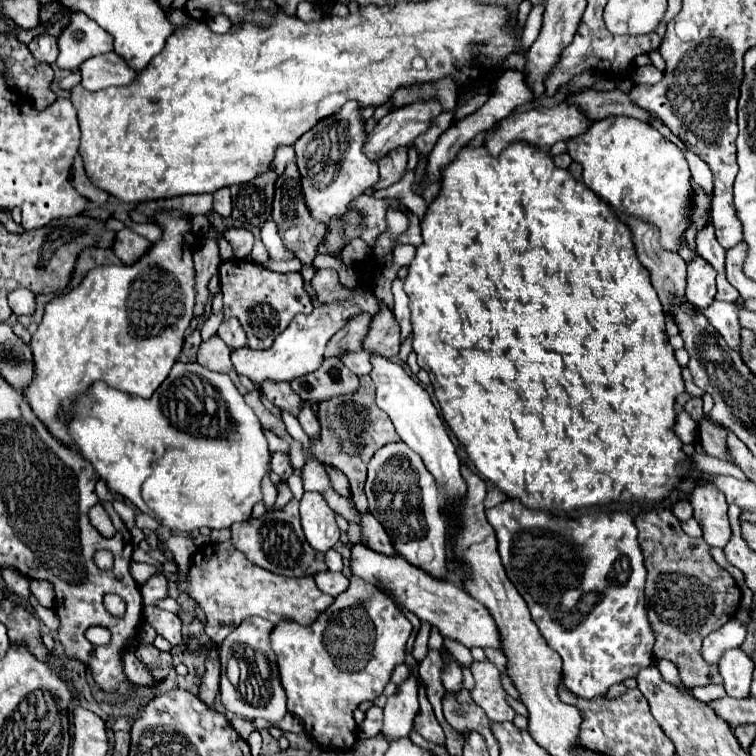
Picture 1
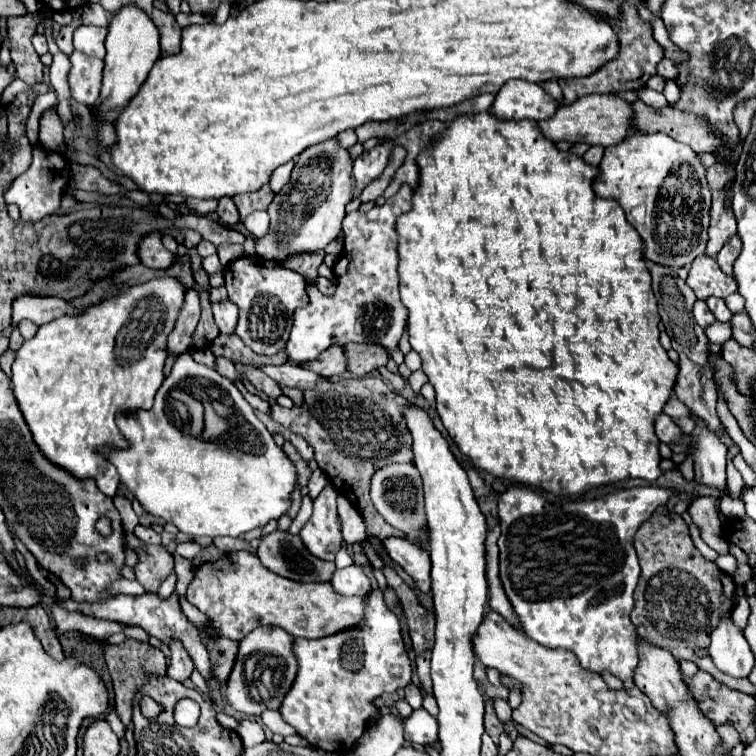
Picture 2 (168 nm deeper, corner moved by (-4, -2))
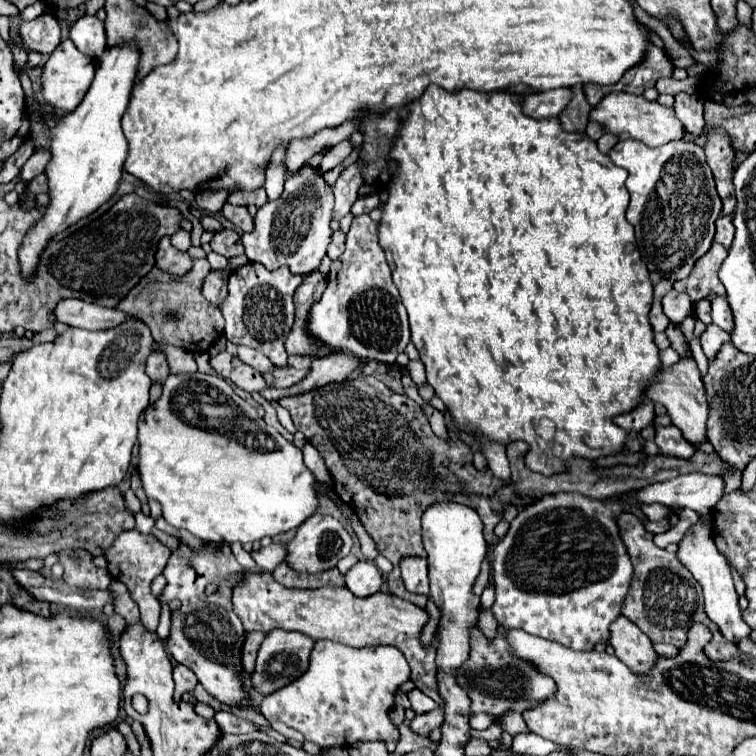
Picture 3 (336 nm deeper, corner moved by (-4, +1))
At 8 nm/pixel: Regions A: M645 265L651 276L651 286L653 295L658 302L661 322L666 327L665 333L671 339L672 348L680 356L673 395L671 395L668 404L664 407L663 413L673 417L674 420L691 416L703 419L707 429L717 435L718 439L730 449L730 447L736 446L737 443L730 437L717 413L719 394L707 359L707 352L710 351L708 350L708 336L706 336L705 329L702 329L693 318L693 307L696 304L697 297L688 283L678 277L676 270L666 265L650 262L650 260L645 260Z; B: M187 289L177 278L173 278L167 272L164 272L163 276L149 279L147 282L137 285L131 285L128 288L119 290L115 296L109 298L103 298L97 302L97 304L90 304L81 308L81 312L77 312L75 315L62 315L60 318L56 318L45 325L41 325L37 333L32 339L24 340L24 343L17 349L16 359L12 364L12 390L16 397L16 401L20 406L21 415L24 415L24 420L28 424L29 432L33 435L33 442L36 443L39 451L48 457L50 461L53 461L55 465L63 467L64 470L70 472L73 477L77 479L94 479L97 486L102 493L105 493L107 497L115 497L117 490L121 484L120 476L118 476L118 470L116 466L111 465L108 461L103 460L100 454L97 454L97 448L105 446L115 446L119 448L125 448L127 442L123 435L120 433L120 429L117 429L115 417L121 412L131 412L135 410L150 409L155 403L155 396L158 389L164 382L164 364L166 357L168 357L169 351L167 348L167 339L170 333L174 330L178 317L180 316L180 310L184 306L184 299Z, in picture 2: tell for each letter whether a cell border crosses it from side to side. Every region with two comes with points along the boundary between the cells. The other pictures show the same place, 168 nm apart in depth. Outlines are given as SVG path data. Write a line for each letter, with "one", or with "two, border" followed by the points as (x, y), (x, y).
A: two, border (674, 393), (684, 403), (693, 415)
B: one

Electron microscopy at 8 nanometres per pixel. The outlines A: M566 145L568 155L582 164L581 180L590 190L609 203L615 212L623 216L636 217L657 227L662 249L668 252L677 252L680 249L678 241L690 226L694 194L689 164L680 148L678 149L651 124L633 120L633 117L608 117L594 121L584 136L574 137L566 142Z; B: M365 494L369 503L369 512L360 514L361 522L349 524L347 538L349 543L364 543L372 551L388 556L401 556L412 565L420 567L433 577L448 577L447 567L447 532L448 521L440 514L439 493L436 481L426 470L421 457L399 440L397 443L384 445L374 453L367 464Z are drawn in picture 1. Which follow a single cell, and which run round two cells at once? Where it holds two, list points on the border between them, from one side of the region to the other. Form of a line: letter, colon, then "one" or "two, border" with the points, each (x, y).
A: one
B: two, border (369, 511), (383, 526), (399, 555)

